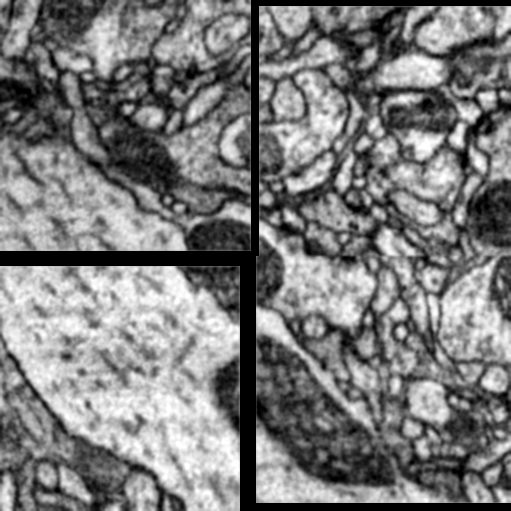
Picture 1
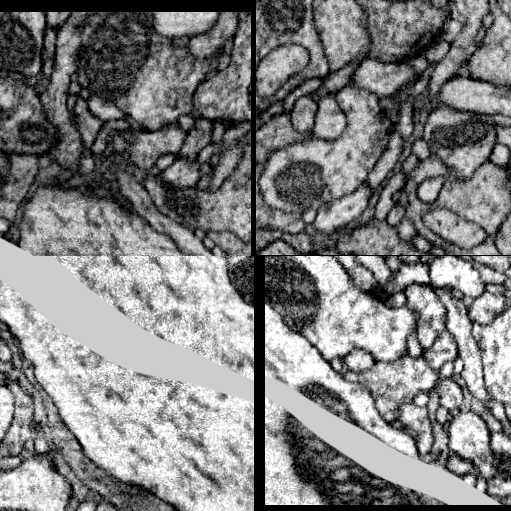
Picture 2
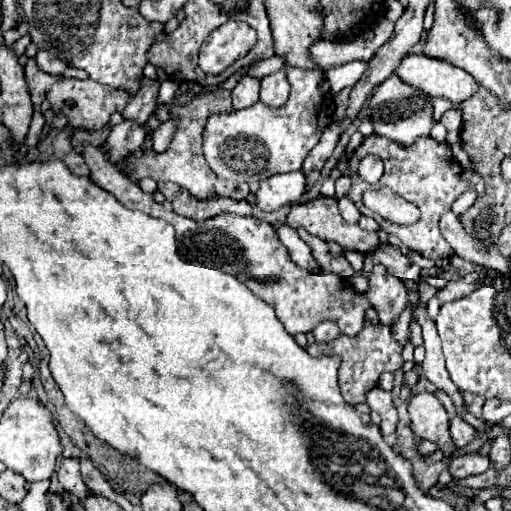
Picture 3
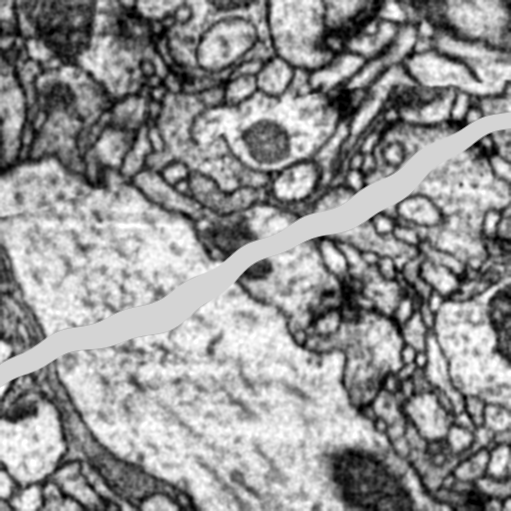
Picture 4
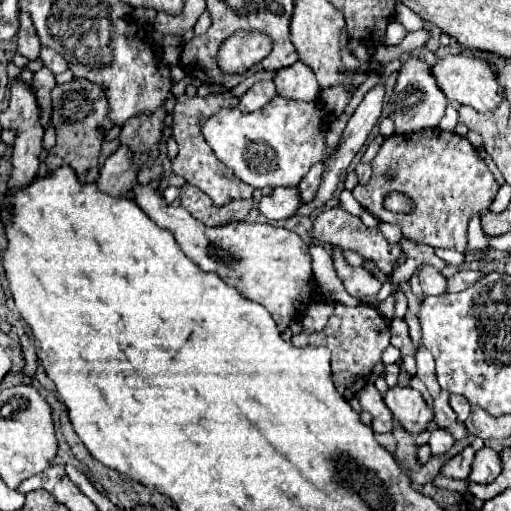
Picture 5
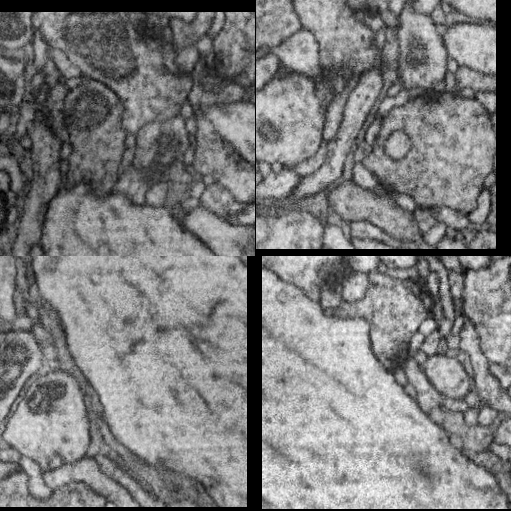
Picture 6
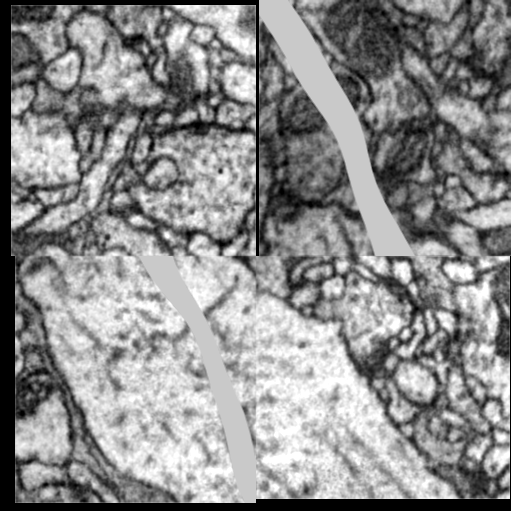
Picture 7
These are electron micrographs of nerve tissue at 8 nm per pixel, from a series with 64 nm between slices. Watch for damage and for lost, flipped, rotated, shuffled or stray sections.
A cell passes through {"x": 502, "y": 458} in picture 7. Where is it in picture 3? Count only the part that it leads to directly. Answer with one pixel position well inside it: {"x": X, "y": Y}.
{"x": 501, "y": 453}

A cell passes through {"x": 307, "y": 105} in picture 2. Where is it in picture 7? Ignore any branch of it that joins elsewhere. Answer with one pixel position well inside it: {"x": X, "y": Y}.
{"x": 16, "y": 102}

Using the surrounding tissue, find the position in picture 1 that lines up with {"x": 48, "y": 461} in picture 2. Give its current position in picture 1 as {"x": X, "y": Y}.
{"x": 12, "y": 428}

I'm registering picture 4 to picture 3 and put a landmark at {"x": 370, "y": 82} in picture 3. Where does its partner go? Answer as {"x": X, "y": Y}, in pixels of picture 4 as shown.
{"x": 367, "y": 76}

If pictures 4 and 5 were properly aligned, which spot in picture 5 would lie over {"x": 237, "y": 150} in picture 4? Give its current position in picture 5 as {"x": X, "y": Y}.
{"x": 228, "y": 162}

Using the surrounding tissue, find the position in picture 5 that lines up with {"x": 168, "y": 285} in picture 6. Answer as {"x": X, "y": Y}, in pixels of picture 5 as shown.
{"x": 146, "y": 301}

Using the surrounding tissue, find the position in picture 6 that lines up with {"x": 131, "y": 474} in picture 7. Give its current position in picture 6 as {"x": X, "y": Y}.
{"x": 155, "y": 464}

